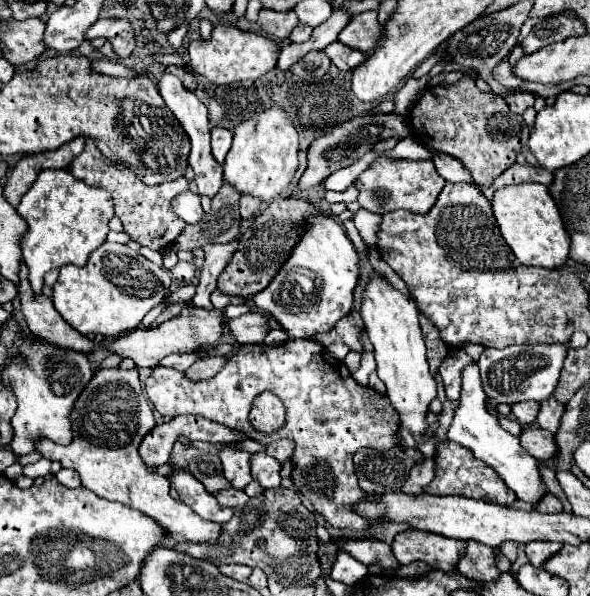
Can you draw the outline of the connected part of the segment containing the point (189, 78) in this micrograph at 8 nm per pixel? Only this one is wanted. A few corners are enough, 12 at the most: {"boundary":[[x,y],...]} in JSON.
{"boundary":[[169,67],[189,91],[195,91],[197,79],[187,67]]}

